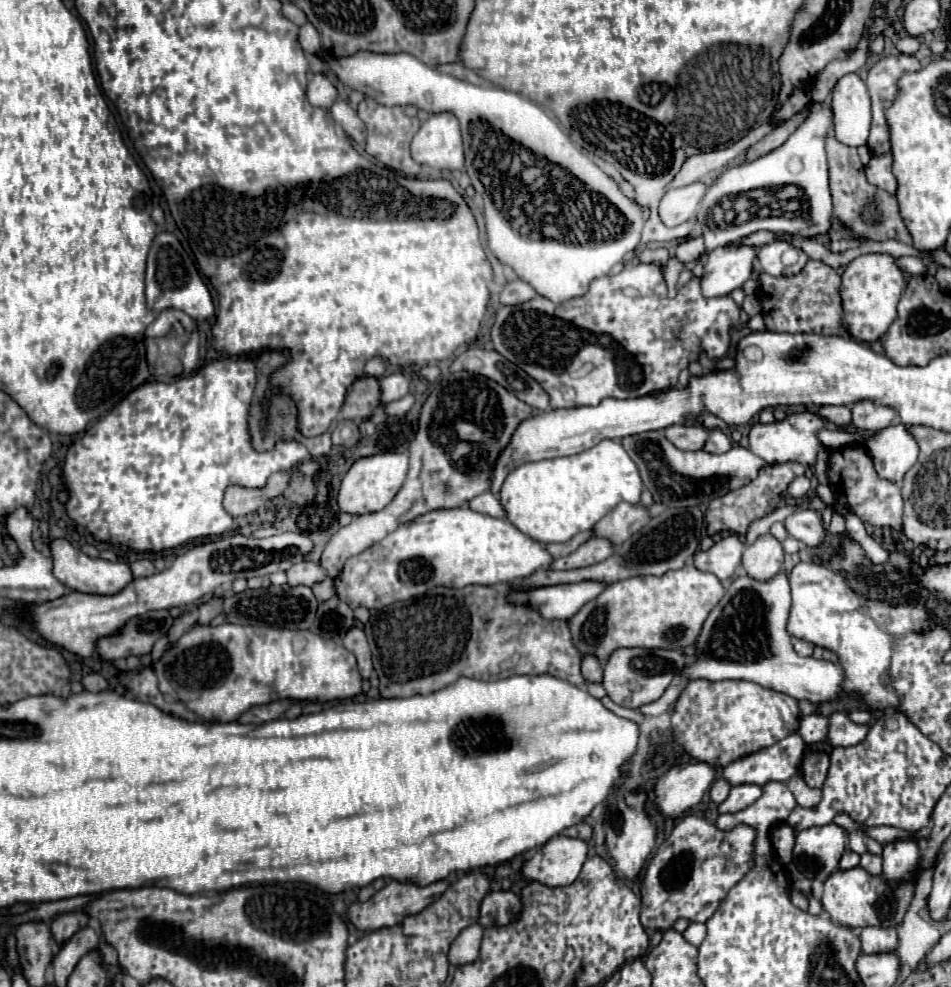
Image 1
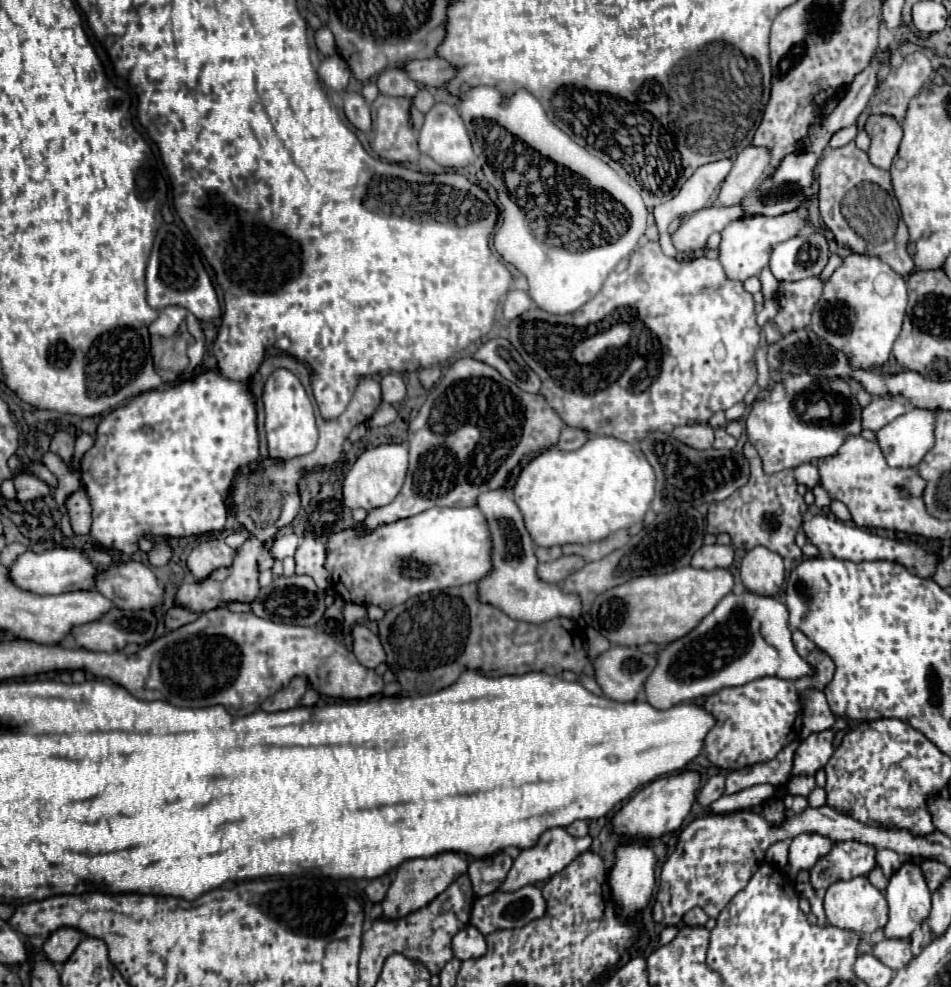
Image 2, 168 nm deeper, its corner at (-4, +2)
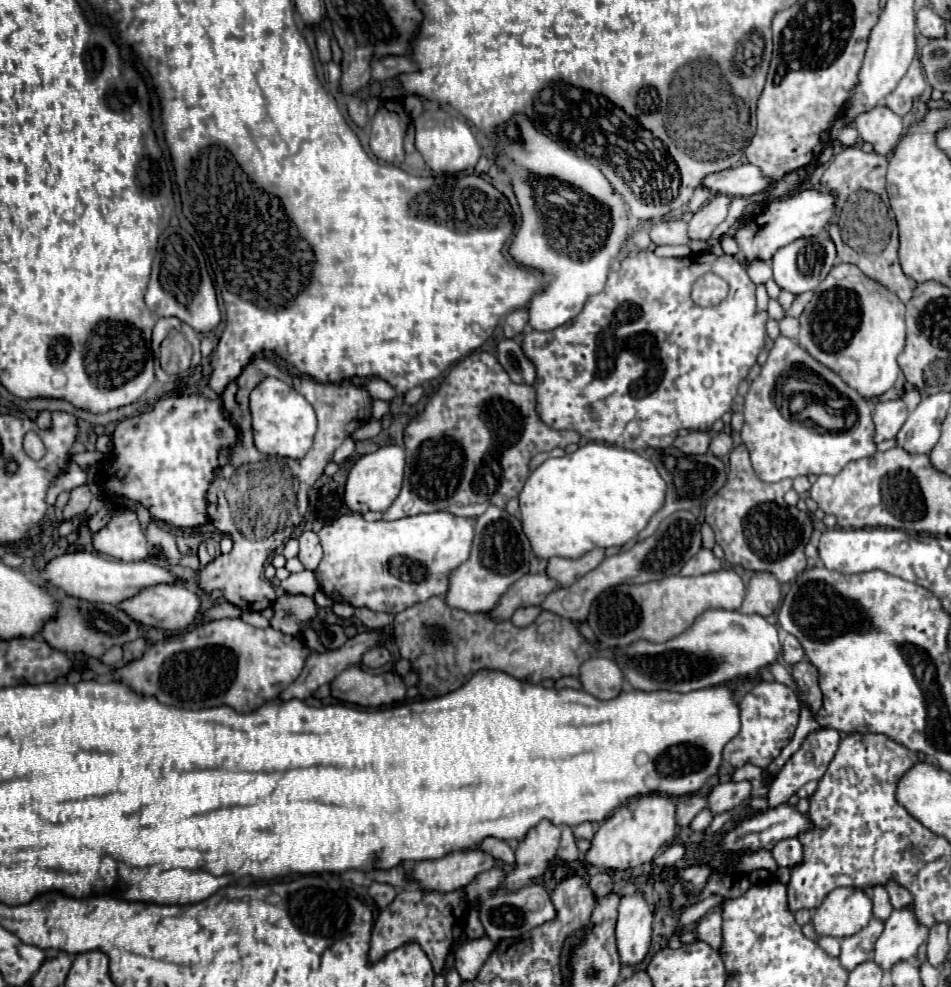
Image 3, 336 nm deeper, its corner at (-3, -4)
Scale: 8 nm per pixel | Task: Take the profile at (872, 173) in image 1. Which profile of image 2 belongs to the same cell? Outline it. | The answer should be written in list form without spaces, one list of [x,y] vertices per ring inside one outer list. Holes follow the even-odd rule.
[[[869,113],[865,131],[871,137],[871,149],[869,149],[869,159],[873,165],[881,169],[889,169],[893,157],[897,155],[903,131],[901,125],[895,117],[891,115],[873,115]]]

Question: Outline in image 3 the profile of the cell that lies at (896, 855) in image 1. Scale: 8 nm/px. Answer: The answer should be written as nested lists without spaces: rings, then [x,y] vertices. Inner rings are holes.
[[[912,907],[894,909],[884,921],[884,931],[876,941],[874,961],[888,971],[896,961],[910,959],[928,939],[928,927],[918,923]]]

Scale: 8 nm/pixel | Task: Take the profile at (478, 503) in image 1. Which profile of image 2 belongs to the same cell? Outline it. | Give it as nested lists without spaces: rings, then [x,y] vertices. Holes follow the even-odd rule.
[[[505,489],[483,493],[477,499],[477,507],[487,519],[487,527],[491,533],[491,563],[493,563],[491,573],[477,583],[479,599],[493,607],[499,607],[511,619],[535,625],[545,623],[553,617],[569,617],[569,619],[581,617],[581,601],[577,595],[563,593],[559,585],[543,583],[537,577],[535,573],[537,557],[533,555],[533,541],[523,525],[523,515],[515,505],[515,501],[511,499],[511,495]]]

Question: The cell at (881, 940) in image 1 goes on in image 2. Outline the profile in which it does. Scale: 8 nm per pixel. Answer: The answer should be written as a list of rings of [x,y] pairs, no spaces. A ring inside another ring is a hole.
[[[883,939],[881,943],[875,945],[873,955],[875,955],[881,963],[889,965],[893,971],[903,969],[903,967],[913,959],[909,941],[889,941],[889,939]]]

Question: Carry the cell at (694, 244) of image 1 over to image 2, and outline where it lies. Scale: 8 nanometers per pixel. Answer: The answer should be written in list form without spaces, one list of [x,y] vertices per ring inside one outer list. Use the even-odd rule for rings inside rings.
[[[741,205],[725,209],[699,209],[679,225],[679,229],[671,235],[671,241],[679,251],[695,251],[705,245],[713,231],[723,231],[731,219],[741,219],[743,215],[747,213]]]

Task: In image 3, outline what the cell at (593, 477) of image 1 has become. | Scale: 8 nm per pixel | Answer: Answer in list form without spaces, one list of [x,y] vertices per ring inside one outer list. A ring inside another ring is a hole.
[[[584,443],[574,453],[550,457],[530,473],[520,491],[520,515],[536,557],[576,559],[596,547],[624,545],[664,505],[666,483],[650,459],[604,443]]]

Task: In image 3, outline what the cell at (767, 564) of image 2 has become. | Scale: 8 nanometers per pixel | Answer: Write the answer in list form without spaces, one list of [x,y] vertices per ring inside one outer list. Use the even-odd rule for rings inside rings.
[[[758,571],[748,581],[748,591],[742,601],[740,611],[742,613],[760,613],[764,617],[772,615],[776,607],[780,605],[782,589],[774,575],[768,575],[768,571]]]

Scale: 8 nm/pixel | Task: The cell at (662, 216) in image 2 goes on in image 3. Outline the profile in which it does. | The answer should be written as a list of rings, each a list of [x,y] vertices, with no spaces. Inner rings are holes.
[[[744,163],[744,165],[732,167],[728,171],[718,171],[718,173],[706,175],[702,179],[700,187],[708,189],[710,193],[722,191],[726,195],[758,195],[758,193],[764,193],[770,187],[770,183],[758,171],[758,167]]]

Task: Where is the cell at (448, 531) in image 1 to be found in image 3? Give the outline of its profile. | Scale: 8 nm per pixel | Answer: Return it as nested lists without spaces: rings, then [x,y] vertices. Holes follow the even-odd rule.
[[[448,511],[422,513],[414,517],[404,517],[398,521],[364,521],[362,515],[352,513],[336,519],[334,523],[318,531],[324,557],[314,571],[320,589],[332,597],[332,601],[346,601],[352,607],[368,607],[374,611],[396,615],[416,603],[424,603],[432,595],[446,595],[450,573],[460,567],[472,549],[474,525],[466,517],[452,515]]]

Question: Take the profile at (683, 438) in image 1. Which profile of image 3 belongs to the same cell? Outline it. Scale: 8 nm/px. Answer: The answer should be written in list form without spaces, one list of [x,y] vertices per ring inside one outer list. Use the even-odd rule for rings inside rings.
[[[690,431],[686,437],[678,437],[674,441],[674,447],[680,451],[692,455],[692,453],[706,453],[710,445],[710,433],[706,431]]]

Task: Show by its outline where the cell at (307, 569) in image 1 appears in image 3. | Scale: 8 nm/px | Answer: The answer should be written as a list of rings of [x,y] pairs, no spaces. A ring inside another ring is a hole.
[[[304,531],[300,537],[300,553],[298,553],[298,559],[302,561],[302,565],[310,571],[316,571],[316,567],[320,565],[320,559],[322,559],[322,547],[320,547],[320,541],[318,541],[318,535],[312,533],[312,531]]]

